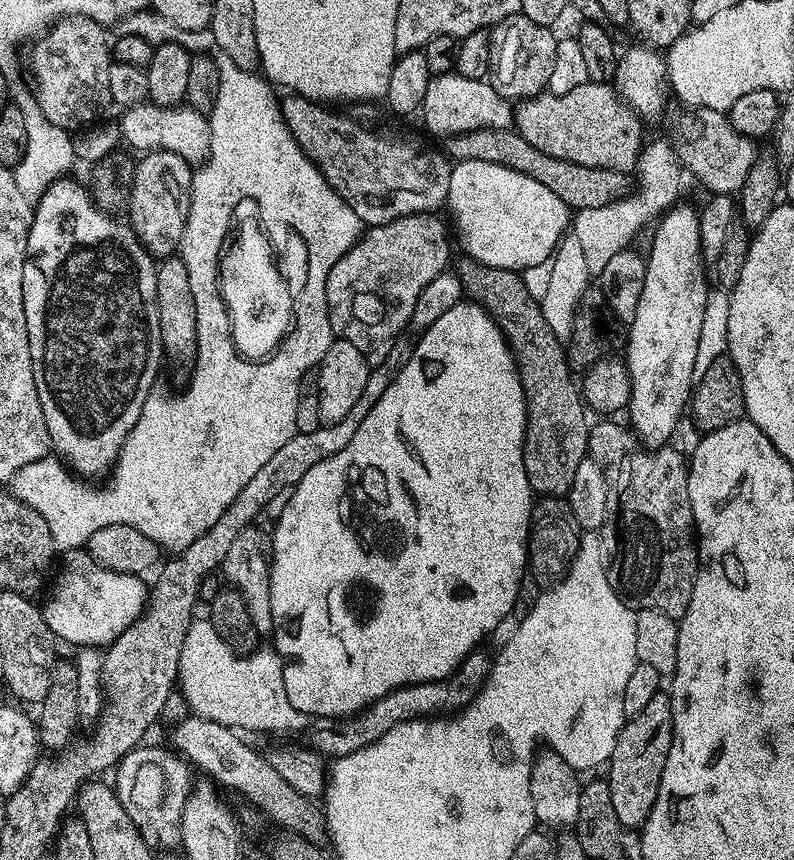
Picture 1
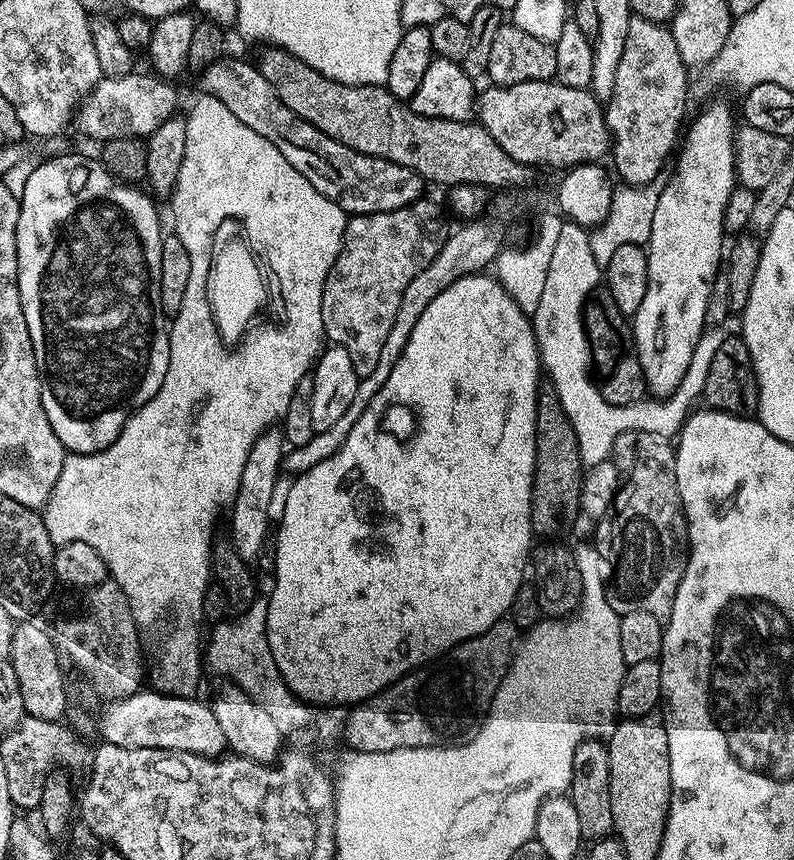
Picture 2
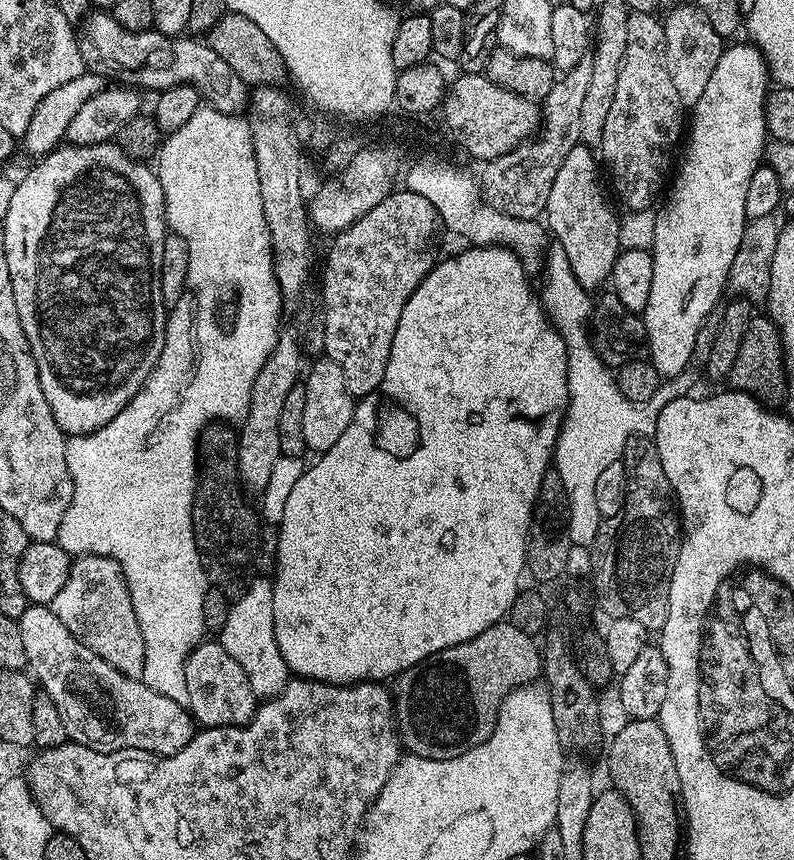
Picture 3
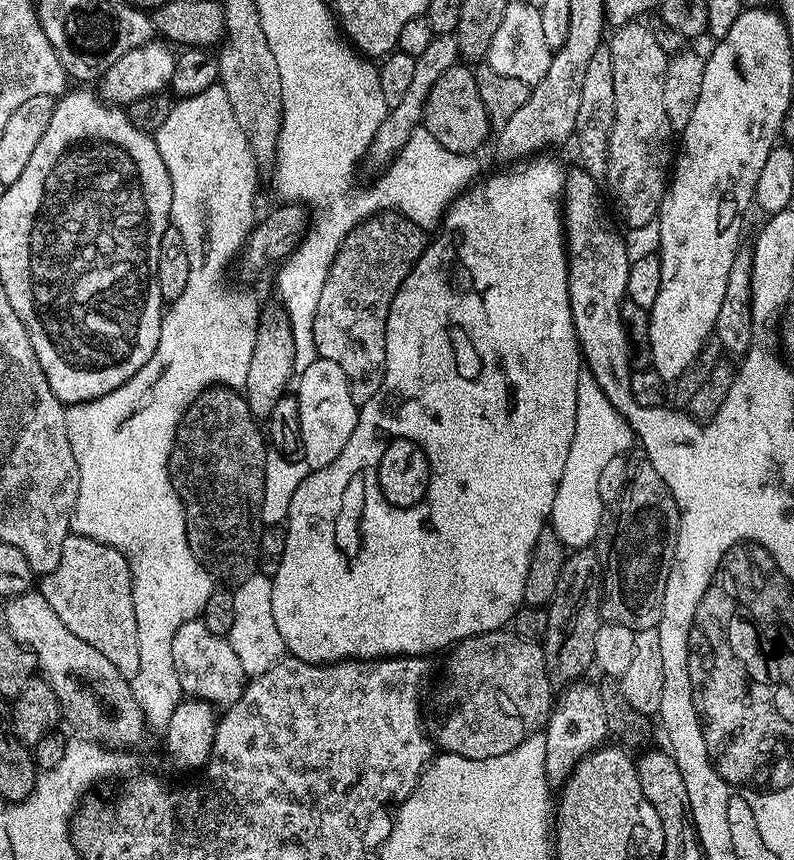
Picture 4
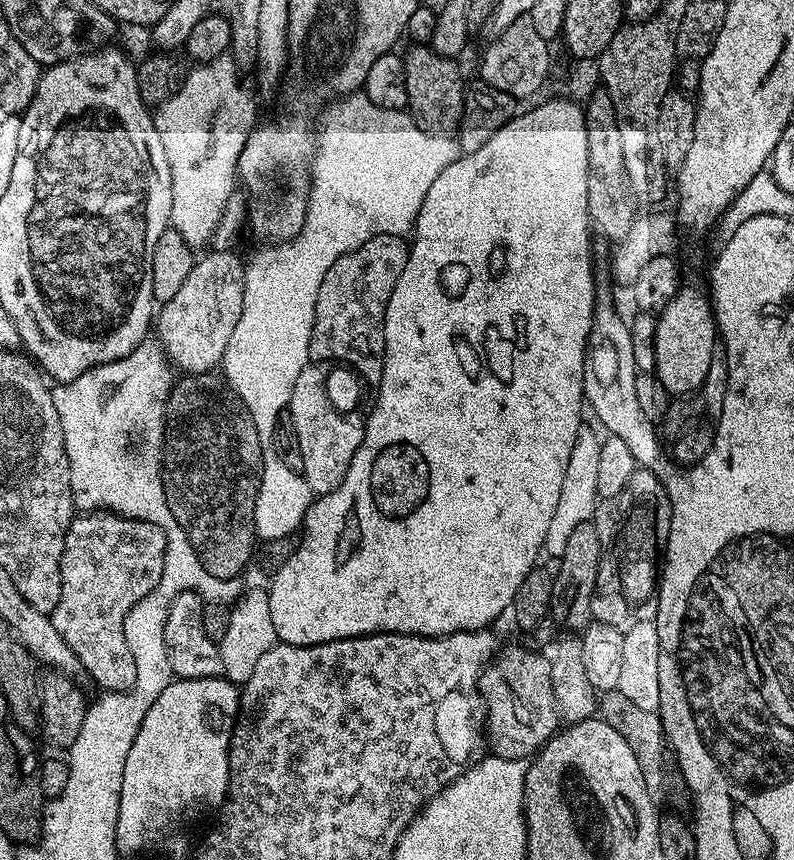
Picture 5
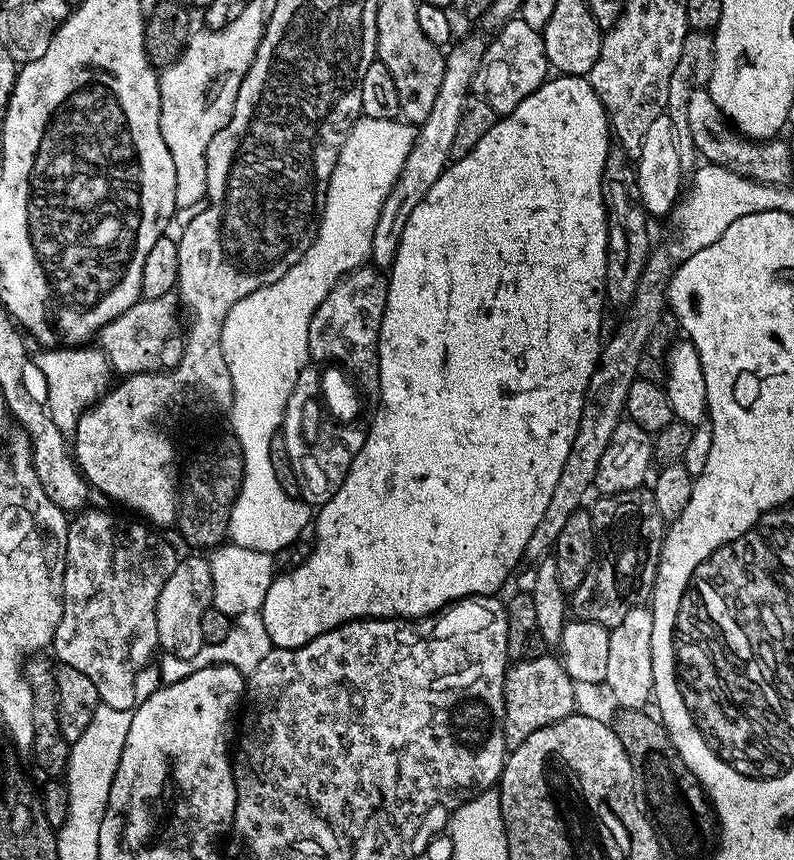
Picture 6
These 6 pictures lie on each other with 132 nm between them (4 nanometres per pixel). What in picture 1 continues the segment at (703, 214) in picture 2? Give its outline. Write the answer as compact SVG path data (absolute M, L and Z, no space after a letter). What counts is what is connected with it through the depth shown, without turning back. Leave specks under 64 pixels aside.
M677 203L659 217L655 225L656 234L652 238L652 249L646 252L646 282L642 286L642 298L638 298L638 310L626 328L628 356L626 363L632 393L628 403L627 415L632 415L631 431L645 449L662 448L676 432L680 415L685 415L697 379L694 374L694 358L698 354L698 334L704 332L702 314L706 314L706 298L710 291L708 280L704 277L706 261L700 246L700 213L688 204Z

